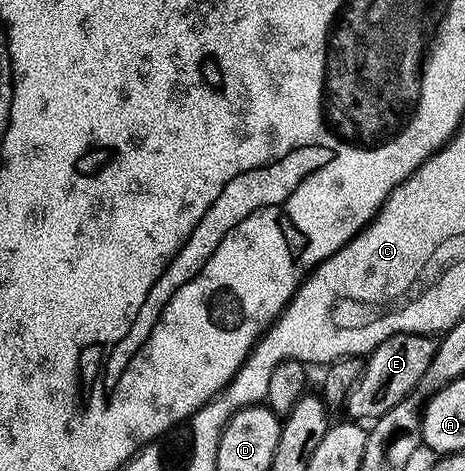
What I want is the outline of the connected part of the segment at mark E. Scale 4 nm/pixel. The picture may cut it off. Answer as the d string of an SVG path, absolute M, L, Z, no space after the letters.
M394 332L385 338L376 348L370 349L364 362L364 372L351 389L348 390L345 411L355 422L368 416L374 422L379 417L389 414L397 402L401 402L421 382L425 370L429 370L429 362L433 362L433 354L437 354L438 339L434 335L421 332Z

